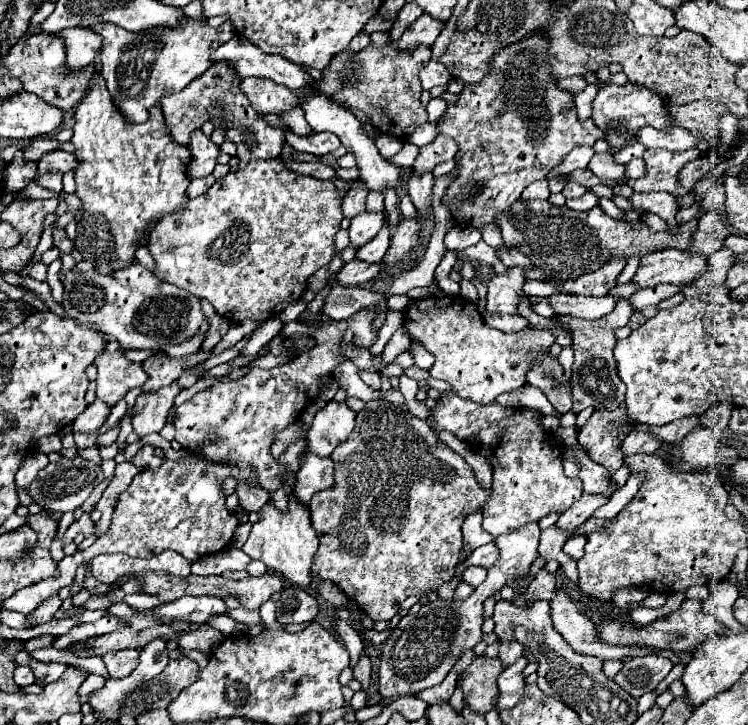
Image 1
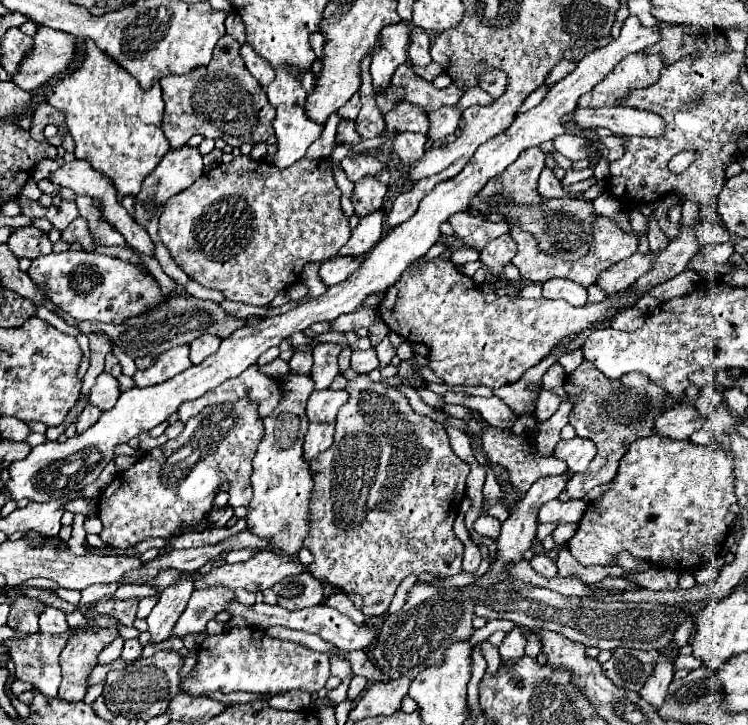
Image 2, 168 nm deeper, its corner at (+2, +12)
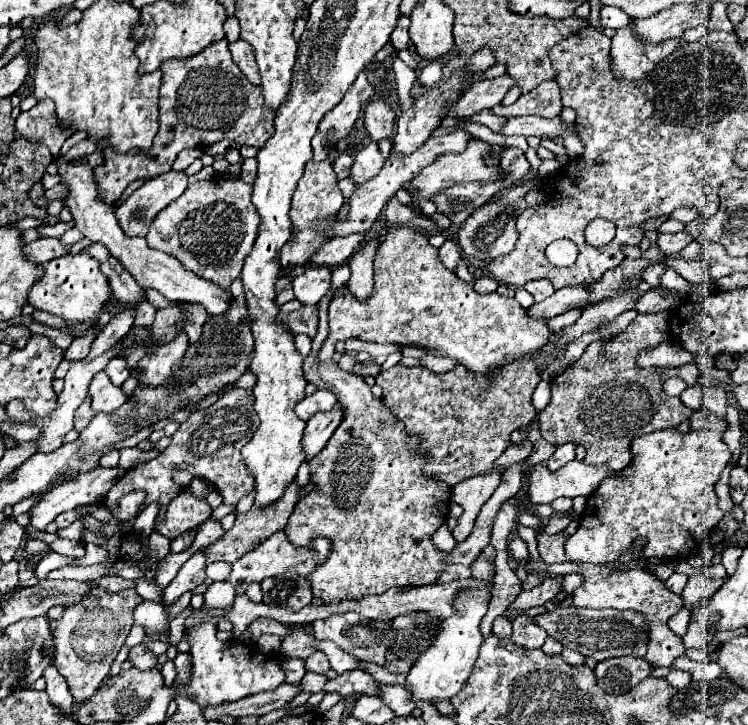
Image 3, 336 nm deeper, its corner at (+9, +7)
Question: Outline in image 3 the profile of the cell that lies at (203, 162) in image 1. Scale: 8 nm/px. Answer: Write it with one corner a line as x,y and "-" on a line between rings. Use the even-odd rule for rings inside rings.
168,171
154,179
146,179
144,185
116,209
122,231
130,237
146,237
154,217
176,201
186,191
186,185
188,175
184,171

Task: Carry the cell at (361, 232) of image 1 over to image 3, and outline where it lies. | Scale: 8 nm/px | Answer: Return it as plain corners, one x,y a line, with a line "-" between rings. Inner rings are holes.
370,139
364,141
364,149
360,149
354,157
350,179
356,187
362,187
366,181
376,177
384,165
384,157
378,151
378,145

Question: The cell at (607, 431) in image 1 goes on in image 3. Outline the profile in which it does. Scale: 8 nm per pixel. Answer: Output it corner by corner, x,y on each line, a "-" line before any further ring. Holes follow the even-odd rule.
652,313
652,315
638,315
618,337
606,341
606,353
608,359
600,357
600,345
590,343
584,351
584,355
566,367
560,375
552,379
552,401
548,407
540,413
540,431
544,433
544,439
552,445
556,445
556,439
566,439
572,443
580,443
586,449
584,463
588,465
606,465
610,471
622,471
630,459
630,443
636,437
642,437
650,431
660,431
660,429
676,429
682,421
686,421
692,411
684,407
684,403
678,397
670,397
662,389
665,380
671,377
680,377
687,386
696,383
700,384
700,369
696,363
684,365
682,369
666,369
660,375
660,369
640,369
636,365
636,355
642,347
654,347
662,341
668,339
668,319
670,315
664,313

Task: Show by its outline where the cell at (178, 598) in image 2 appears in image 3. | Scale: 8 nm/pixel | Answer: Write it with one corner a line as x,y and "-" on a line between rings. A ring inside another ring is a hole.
202,551
194,553
172,579
172,583
162,591
162,607
168,611
186,591
192,591
196,585
206,579
206,563

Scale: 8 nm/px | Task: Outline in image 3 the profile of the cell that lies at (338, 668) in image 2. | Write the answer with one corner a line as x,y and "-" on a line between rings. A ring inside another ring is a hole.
314,653
306,659
306,669
312,669
314,673
322,673
326,675
330,671
330,663
328,663
328,657
324,653

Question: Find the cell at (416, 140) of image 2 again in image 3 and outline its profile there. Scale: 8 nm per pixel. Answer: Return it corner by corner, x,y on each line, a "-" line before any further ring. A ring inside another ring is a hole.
370,101
364,109
364,121
366,121
366,131
372,141
382,141
382,139
392,139
394,137
394,123
396,123
396,113
384,103
384,101

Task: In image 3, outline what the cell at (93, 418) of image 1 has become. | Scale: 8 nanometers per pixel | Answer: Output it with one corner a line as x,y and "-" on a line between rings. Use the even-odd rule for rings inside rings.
100,371
92,379
92,383
88,387
88,395
92,399
92,409
96,413
100,413
100,411
110,413
110,409
116,409
116,405
122,405
124,399
126,399
126,395
122,393
122,389
116,387
116,385
112,385
110,377
104,371

